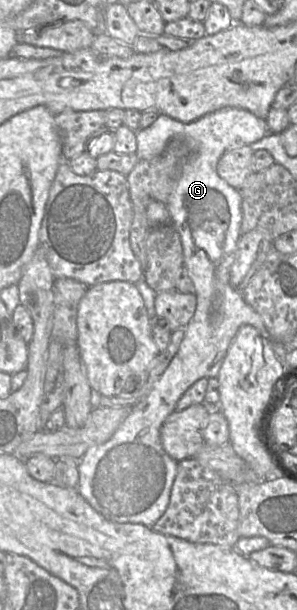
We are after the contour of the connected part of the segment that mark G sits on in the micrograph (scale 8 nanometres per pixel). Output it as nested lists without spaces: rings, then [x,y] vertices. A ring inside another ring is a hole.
[[[234,107],[216,110],[190,123],[183,123],[168,115],[160,114],[150,126],[136,131],[137,150],[135,154],[139,160],[149,160],[160,155],[174,138],[185,139],[194,149],[194,153],[181,169],[167,206],[171,224],[180,234],[184,267],[194,284],[197,304],[194,315],[186,326],[186,333],[178,352],[160,378],[154,382],[147,396],[132,406],[131,413],[119,425],[109,440],[103,444],[90,447],[78,460],[79,481],[77,491],[97,512],[110,521],[143,524],[151,528],[164,514],[169,504],[178,463],[162,447],[160,429],[164,421],[176,410],[176,404],[180,397],[199,380],[199,377],[216,378],[218,376],[228,348],[241,326],[251,325],[262,334],[267,335],[265,324],[260,315],[245,302],[242,293],[230,285],[230,269],[234,263],[238,242],[242,235],[242,196],[238,189],[230,186],[218,175],[217,164],[221,156],[227,151],[250,146],[260,141],[268,133],[269,130],[264,119],[257,117],[250,111]]]

